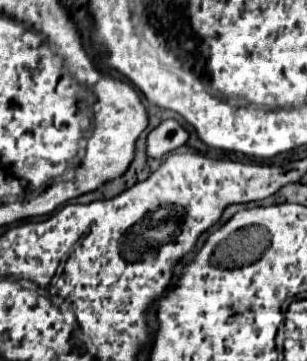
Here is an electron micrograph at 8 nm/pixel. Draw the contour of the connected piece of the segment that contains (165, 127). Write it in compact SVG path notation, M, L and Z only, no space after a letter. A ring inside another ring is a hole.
M164 120L146 136L146 156L158 160L164 154L184 146L186 140L188 132L176 120Z

